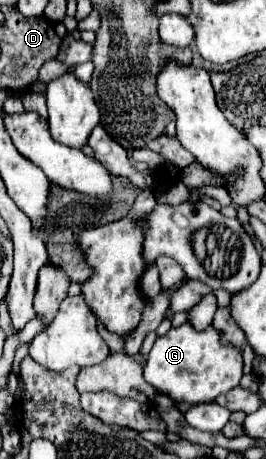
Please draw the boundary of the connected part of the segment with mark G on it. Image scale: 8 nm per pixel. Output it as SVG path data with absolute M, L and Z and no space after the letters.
M186 322L156 338L144 366L144 380L170 396L174 402L202 404L214 402L216 396L238 386L242 368L244 360L240 354L236 354L236 350L232 350L232 346L224 346L220 342L220 334L216 334L214 326L208 326L200 332L190 322Z

